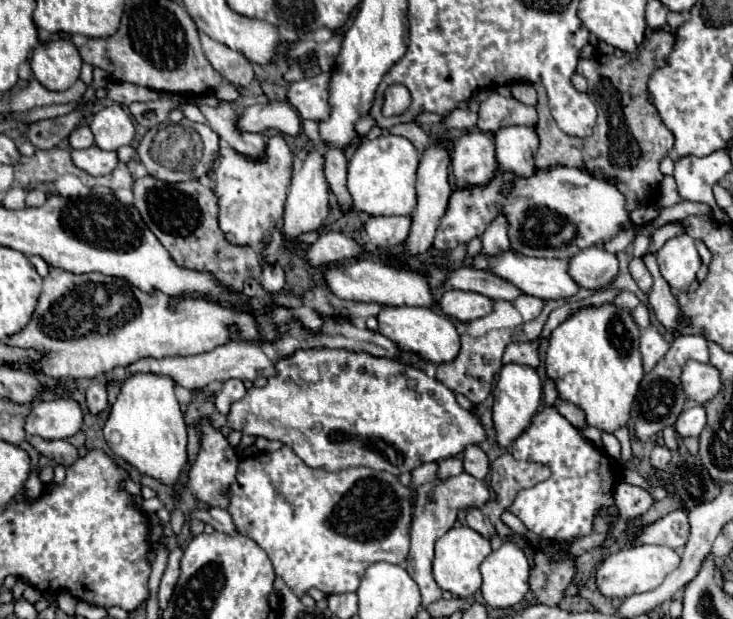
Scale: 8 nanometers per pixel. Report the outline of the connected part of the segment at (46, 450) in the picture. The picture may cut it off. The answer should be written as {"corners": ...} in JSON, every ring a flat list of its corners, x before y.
{"corners":[[30,436,28,442,46,458,50,458,54,464,62,464,62,466,70,466,76,458,78,458,78,450,76,446,72,446,66,440,42,440,40,436]]}

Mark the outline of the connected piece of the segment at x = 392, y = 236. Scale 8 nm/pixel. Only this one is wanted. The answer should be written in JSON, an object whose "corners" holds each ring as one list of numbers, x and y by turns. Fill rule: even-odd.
{"corners":[[372,216,368,226,364,224,364,234,376,248,392,248,404,244,410,224,412,216]]}

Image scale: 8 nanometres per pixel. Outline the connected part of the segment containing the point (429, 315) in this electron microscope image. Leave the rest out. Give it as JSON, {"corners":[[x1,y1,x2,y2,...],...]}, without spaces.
{"corners":[[384,306,378,314,378,332,394,340,404,352,418,352,422,358,426,358,432,364,452,362,460,352,460,336,454,324,446,316,436,314,430,308]]}

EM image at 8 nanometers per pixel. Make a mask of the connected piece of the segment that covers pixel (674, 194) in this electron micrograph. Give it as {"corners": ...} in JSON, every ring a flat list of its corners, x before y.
{"corners":[[671,175,664,176,664,180,660,184,660,200,658,202,660,202,662,208,670,208,670,206,682,202,680,196,678,196,678,190,676,190,676,182]]}

